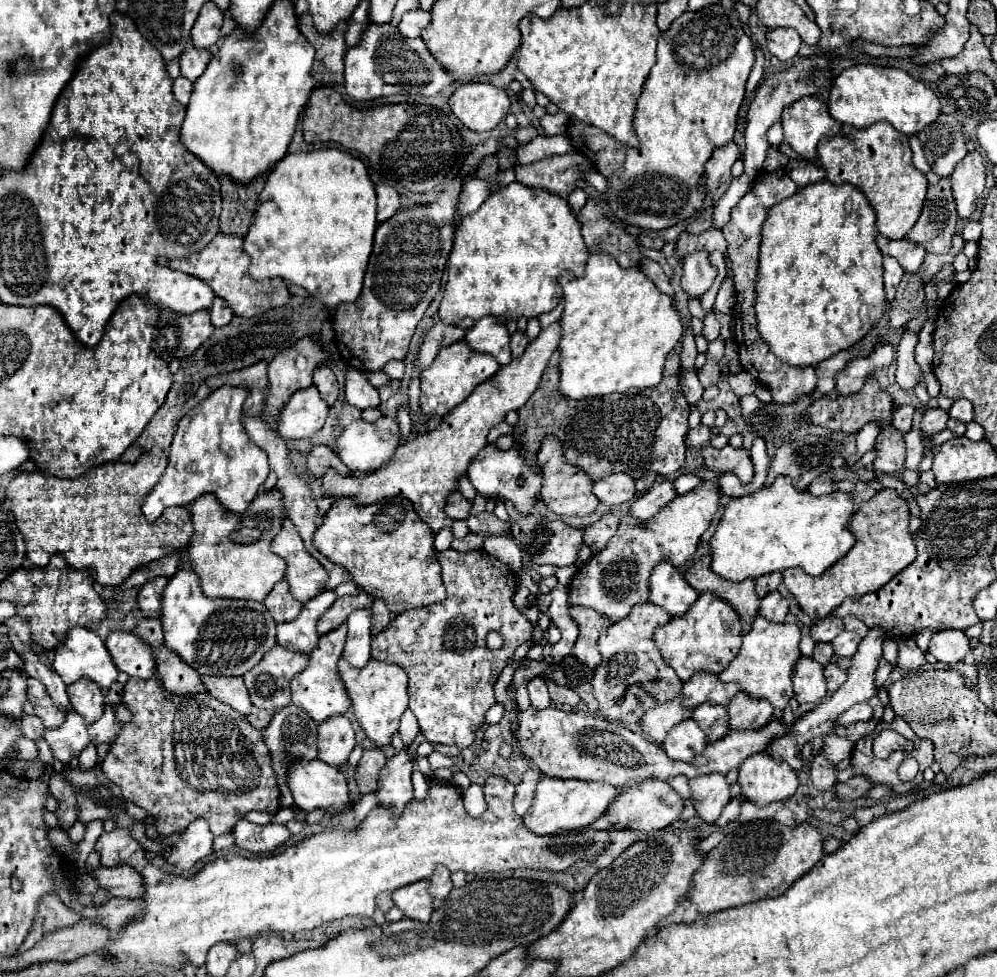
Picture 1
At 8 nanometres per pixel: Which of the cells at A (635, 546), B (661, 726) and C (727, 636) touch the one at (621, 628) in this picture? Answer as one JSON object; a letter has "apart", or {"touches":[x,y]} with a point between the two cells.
{"A":{"touches":[629,612]},"B":{"touches":[657,706]},"C":{"touches":[660,653]}}

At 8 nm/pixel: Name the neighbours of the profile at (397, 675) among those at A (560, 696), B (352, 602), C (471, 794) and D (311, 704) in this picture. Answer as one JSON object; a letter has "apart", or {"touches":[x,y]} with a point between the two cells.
{"A":"apart","B":"apart","C":"apart","D":{"touches":[342,683]}}

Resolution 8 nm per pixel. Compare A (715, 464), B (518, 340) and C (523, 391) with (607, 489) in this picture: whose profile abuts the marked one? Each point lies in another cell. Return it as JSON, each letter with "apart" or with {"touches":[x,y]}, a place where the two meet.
{"A":"apart","B":"apart","C":"apart"}

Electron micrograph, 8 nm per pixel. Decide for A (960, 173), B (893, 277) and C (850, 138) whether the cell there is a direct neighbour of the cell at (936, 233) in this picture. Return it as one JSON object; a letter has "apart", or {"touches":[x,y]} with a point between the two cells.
{"A":{"touches":[953,198]},"B":"apart","C":{"touches":[920,211]}}

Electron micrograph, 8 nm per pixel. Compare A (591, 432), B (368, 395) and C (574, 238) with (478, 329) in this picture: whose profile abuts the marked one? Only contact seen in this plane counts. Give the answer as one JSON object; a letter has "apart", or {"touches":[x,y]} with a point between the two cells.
{"A":"apart","B":"apart","C":{"touches":[490,315]}}

